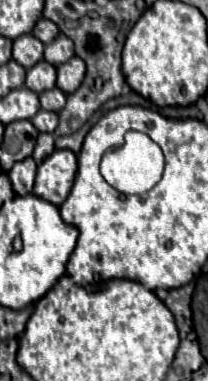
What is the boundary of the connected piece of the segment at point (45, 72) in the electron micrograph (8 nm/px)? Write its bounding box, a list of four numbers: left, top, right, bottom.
[26,61,56,95]

